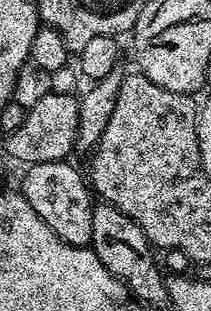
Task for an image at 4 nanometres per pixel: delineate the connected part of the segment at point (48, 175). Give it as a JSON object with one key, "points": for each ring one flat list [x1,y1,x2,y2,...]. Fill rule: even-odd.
{"points":[[71,162,33,163,27,168,24,180,18,184,18,190,24,199,38,213,50,229,67,243,83,247,92,242,92,209,94,195,79,173,71,167]]}

